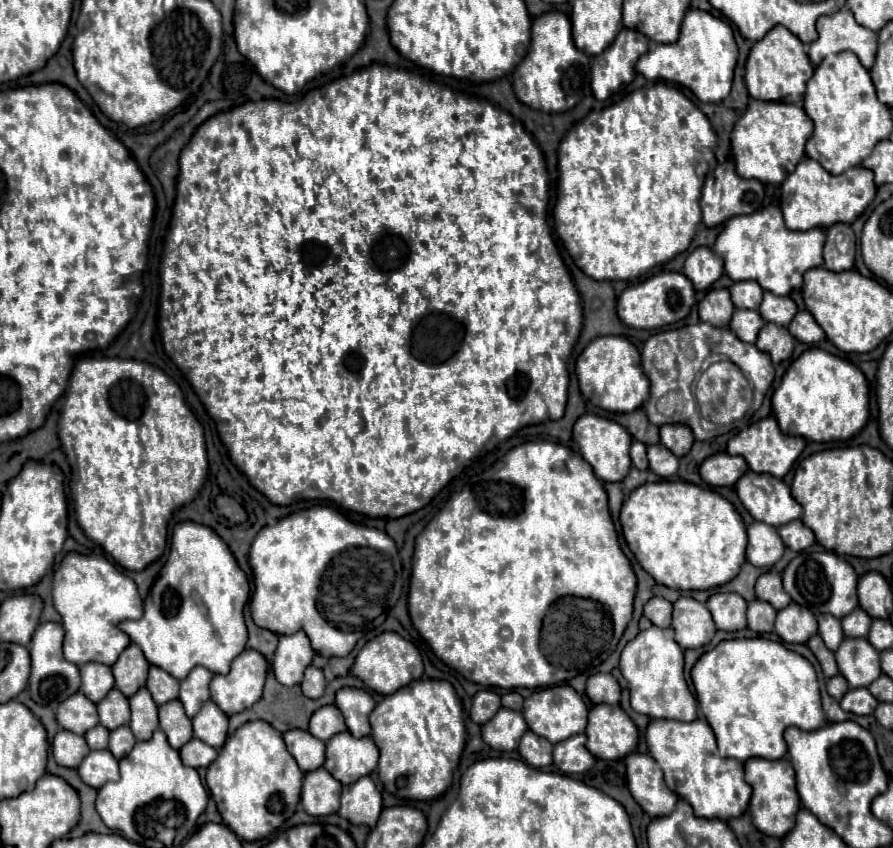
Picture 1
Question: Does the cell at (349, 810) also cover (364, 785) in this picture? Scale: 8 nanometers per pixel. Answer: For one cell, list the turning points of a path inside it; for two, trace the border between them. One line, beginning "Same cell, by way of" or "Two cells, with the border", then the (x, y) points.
Same cell, by way of (357, 799)

